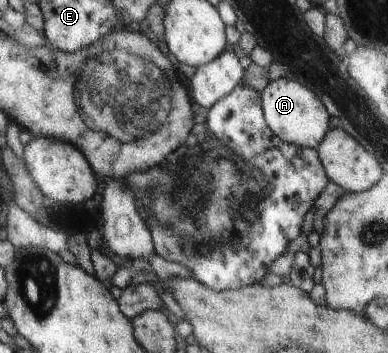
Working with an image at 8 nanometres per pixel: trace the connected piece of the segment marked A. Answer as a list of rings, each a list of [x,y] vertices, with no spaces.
[[[278,78],[262,90],[264,116],[272,131],[289,144],[317,148],[329,132],[330,113],[323,101],[306,85],[291,78]]]

